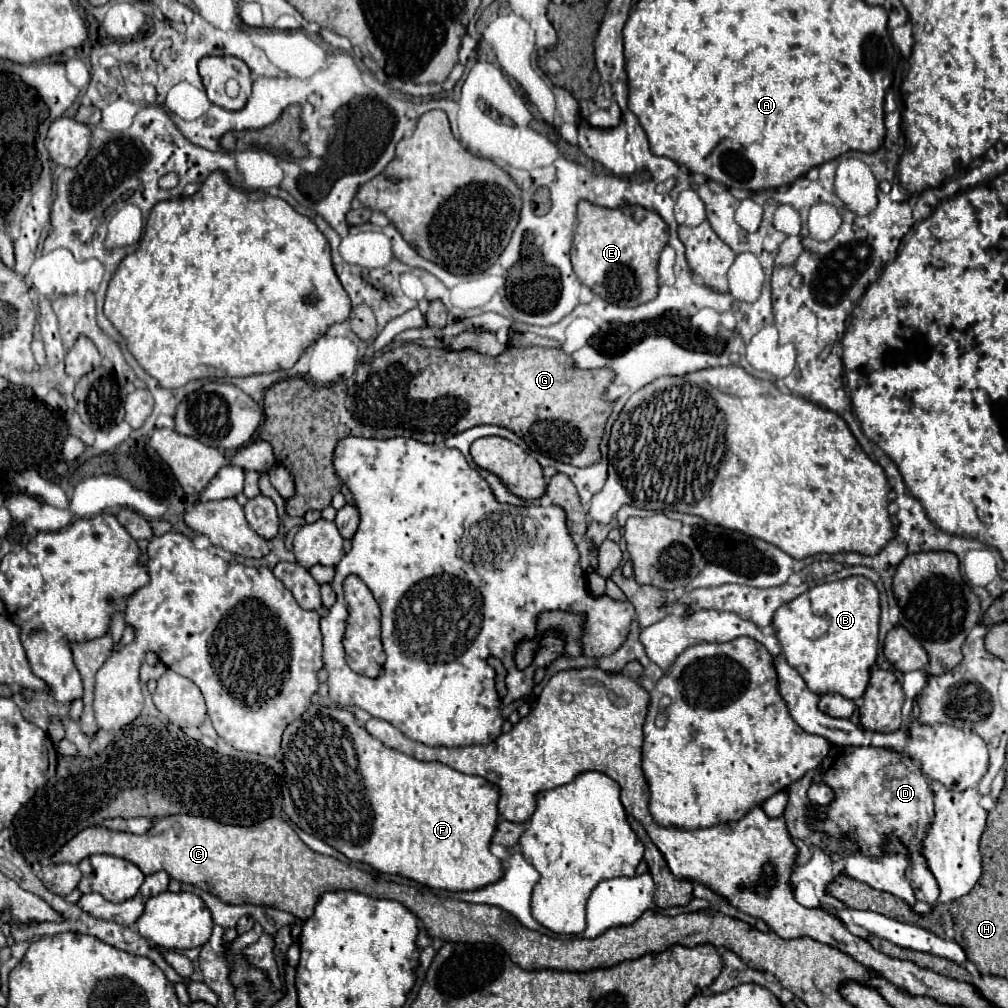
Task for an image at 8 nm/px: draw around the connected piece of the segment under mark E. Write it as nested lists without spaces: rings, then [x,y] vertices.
[[[578,203],[578,227],[572,243],[572,267],[578,279],[608,303],[636,307],[658,295],[658,259],[668,243],[668,225],[650,209],[626,205],[618,209]]]

